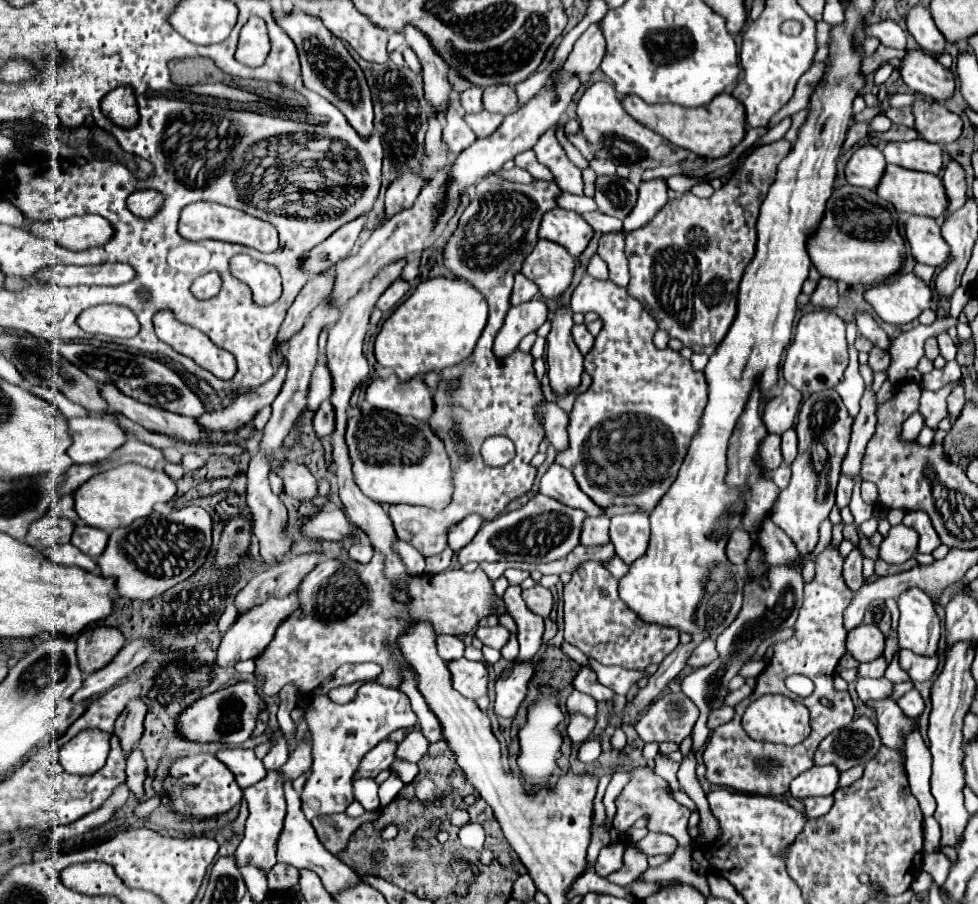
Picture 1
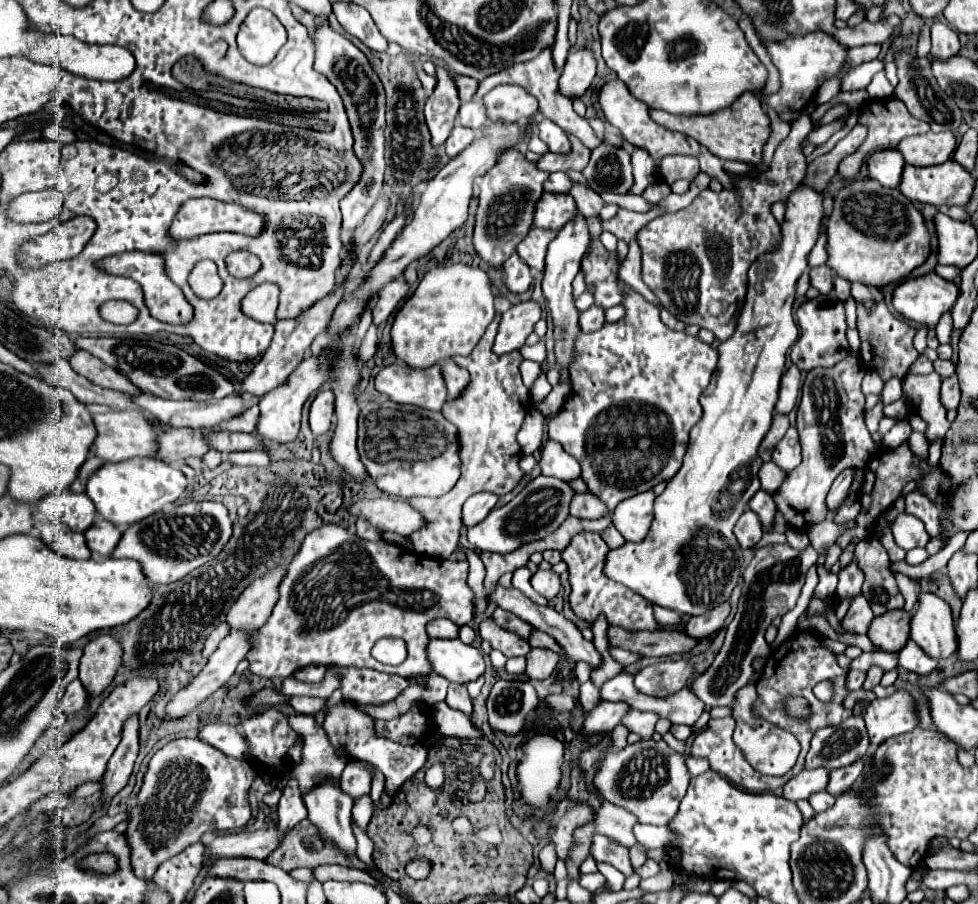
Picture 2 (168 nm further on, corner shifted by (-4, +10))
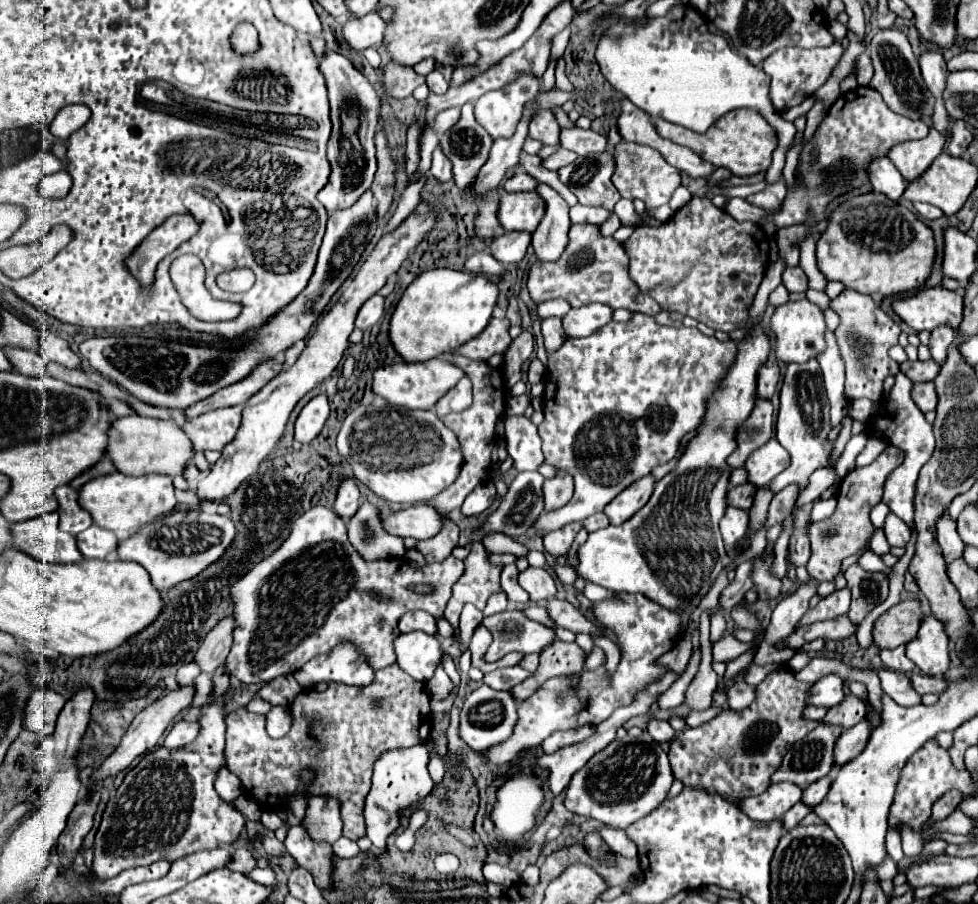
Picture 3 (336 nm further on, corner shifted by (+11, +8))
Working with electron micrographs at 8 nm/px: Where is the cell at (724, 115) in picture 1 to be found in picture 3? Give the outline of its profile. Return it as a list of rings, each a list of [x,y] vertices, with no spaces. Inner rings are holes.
[[[735,109],[733,113],[721,117],[721,121],[717,121],[713,129],[705,133],[693,133],[665,119],[655,119],[655,127],[661,137],[667,137],[673,143],[693,149],[701,159],[713,163],[715,167],[725,167],[737,177],[749,177],[767,171],[771,165],[773,149],[777,149],[777,133],[755,109]]]

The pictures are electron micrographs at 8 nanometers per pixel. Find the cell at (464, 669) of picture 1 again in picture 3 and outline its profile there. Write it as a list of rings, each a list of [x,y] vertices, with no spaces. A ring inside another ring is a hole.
[[[421,631],[401,633],[393,645],[397,655],[397,665],[405,673],[423,683],[427,683],[433,677],[435,667],[439,665],[443,655],[443,649],[433,635]]]

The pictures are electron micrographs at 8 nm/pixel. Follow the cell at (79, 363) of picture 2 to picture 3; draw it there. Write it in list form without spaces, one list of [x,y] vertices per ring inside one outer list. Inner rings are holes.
[[[43,329],[39,333],[39,345],[41,345],[41,353],[51,359],[51,361],[57,361],[65,367],[79,367],[79,357],[69,349],[69,343],[61,337],[55,337],[51,331]]]

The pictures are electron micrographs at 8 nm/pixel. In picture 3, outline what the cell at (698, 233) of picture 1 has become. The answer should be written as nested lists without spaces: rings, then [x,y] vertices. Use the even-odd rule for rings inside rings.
[[[693,197],[683,209],[679,209],[669,221],[659,227],[643,225],[633,231],[625,241],[629,253],[629,275],[643,293],[649,293],[665,311],[677,311],[695,321],[705,323],[711,329],[733,331],[745,327],[749,319],[749,305],[759,289],[759,283],[767,269],[767,235],[755,223],[739,223],[709,199]]]

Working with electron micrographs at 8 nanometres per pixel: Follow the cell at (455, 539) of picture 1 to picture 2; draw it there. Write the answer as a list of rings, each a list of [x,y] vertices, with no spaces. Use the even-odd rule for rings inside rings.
[[[476,493],[472,495],[466,503],[464,503],[464,509],[462,509],[462,523],[464,527],[474,527],[478,525],[480,521],[486,519],[486,515],[494,509],[498,497],[494,493]]]

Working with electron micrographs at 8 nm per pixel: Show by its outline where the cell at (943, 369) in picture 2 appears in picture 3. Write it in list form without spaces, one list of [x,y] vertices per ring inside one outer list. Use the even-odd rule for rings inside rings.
[[[929,359],[929,361],[905,361],[905,363],[901,363],[901,373],[907,375],[913,383],[933,381],[939,373],[939,365],[933,359]]]

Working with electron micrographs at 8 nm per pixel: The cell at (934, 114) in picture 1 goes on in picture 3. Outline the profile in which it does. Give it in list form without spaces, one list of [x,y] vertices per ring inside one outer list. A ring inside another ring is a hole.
[[[897,29],[877,31],[873,35],[873,39],[869,41],[869,53],[871,53],[873,69],[875,69],[873,79],[871,79],[871,87],[881,93],[881,97],[889,105],[889,109],[893,109],[895,113],[905,115],[909,119],[931,117],[935,99],[929,93],[929,89],[921,77],[917,57],[913,55],[913,49],[911,49],[905,33],[897,31]]]

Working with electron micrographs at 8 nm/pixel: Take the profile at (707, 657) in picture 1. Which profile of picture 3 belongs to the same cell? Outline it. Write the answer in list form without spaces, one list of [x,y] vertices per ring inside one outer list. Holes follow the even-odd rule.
[[[551,599],[551,601],[547,601],[545,609],[547,609],[547,615],[553,619],[553,623],[557,627],[565,627],[565,629],[569,629],[573,633],[587,633],[587,635],[591,635],[591,633],[595,633],[595,635],[603,633],[593,621],[587,621],[579,613],[579,609],[573,607],[569,601]]]

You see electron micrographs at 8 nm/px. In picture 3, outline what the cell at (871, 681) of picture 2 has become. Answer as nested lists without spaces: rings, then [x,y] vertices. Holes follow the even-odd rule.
[[[855,695],[845,697],[845,701],[833,709],[827,711],[827,715],[821,719],[823,725],[837,725],[841,729],[849,729],[855,723],[865,719],[865,707],[863,701]]]

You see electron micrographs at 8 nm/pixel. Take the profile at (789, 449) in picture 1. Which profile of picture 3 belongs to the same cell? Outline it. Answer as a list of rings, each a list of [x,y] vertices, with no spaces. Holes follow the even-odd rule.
[[[773,437],[767,445],[753,451],[745,461],[745,471],[749,483],[753,483],[757,489],[767,487],[773,477],[777,477],[785,465],[789,465],[789,453],[781,447],[781,443]]]

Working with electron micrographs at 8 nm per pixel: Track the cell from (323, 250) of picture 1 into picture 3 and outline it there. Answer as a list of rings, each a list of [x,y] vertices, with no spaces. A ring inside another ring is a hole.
[[[327,51],[321,59],[321,73],[327,81],[329,103],[331,103],[331,123],[333,131],[327,143],[327,159],[331,163],[331,175],[327,185],[317,193],[317,199],[323,203],[327,213],[347,209],[353,205],[361,193],[371,187],[373,175],[377,171],[375,163],[375,145],[373,135],[377,129],[377,109],[379,99],[371,83],[353,67],[353,63],[337,51]]]

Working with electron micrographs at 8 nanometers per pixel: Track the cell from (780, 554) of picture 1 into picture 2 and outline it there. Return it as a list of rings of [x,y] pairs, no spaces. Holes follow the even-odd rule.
[[[758,491],[758,495],[754,495],[748,503],[748,507],[760,517],[764,531],[772,531],[774,523],[776,523],[776,505],[772,501],[772,495],[766,491]]]

